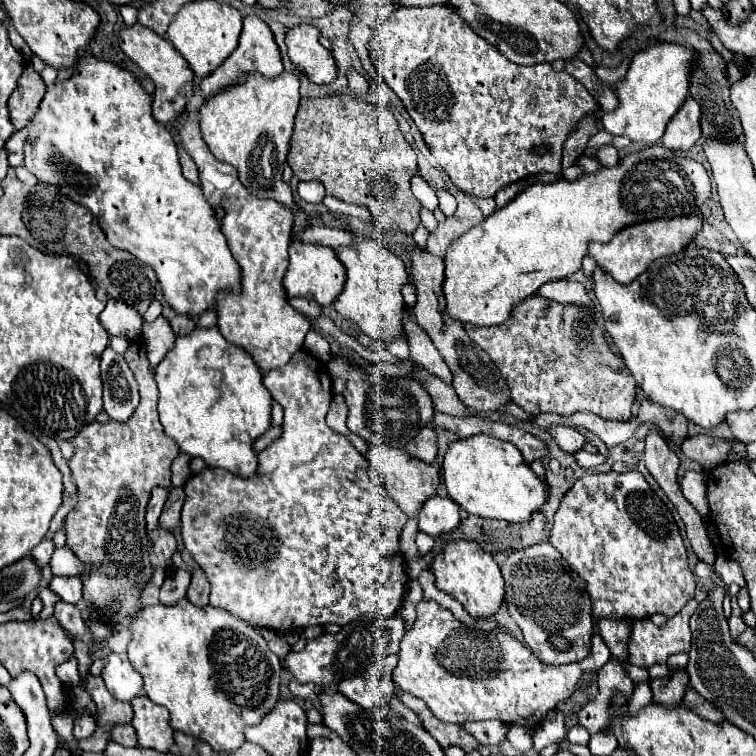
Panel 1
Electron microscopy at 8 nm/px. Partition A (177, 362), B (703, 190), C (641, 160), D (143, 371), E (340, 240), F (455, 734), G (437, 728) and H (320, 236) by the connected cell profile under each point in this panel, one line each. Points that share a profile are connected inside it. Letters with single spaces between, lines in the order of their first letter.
A
B C
D
E H
F G

